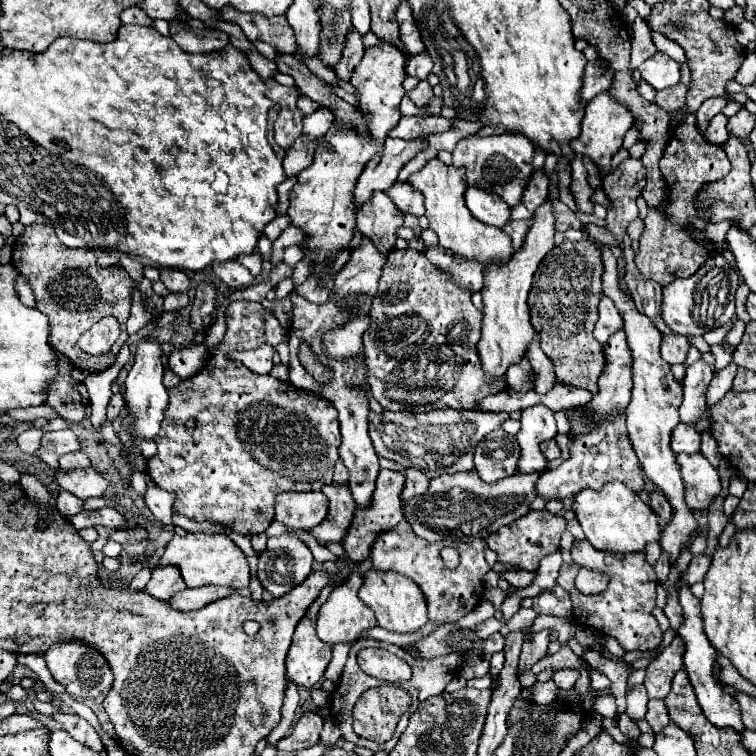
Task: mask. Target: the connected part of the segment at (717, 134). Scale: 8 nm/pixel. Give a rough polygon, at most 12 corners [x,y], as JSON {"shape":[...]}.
{"shape":[[714,115],[704,137],[724,145],[728,139],[726,115]]}

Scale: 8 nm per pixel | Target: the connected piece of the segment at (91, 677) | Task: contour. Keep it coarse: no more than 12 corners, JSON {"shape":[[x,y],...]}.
{"shape":[[80,641],[56,643],[44,659],[72,697],[108,693],[106,659]]}

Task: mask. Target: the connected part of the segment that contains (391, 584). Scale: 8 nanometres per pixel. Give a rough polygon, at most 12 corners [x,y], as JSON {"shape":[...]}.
{"shape":[[372,567],[358,597],[388,631],[428,621],[420,587]]}

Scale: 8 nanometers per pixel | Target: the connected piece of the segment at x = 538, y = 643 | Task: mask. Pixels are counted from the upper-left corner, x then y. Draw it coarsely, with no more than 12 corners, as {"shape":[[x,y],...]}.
{"shape":[[554,629],[532,633],[518,661],[518,675],[546,655],[548,643],[558,639]]}

